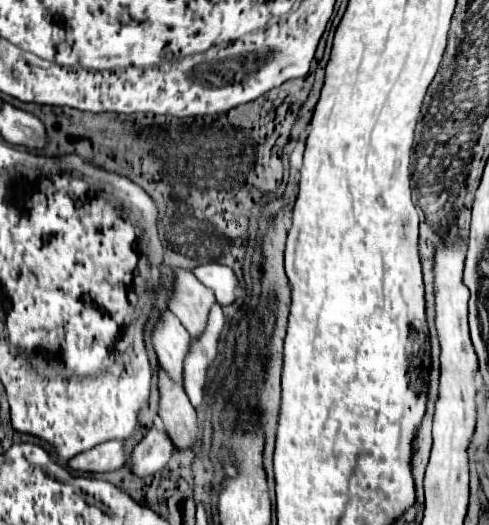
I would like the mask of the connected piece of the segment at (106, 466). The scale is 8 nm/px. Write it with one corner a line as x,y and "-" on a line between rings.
106,441
88,449
68,461
70,469
84,471
84,473
106,473
126,465
126,453
122,441

